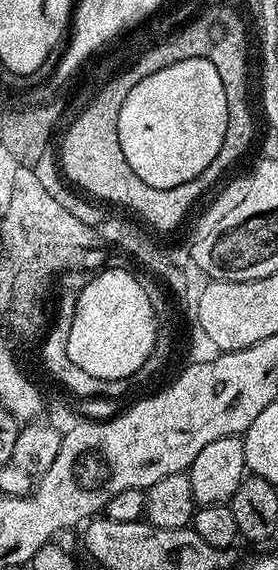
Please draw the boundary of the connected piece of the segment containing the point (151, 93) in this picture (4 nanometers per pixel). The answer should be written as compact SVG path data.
M211 56L162 67L133 88L118 114L118 143L125 160L150 187L170 188L205 171L226 135L226 87Z

